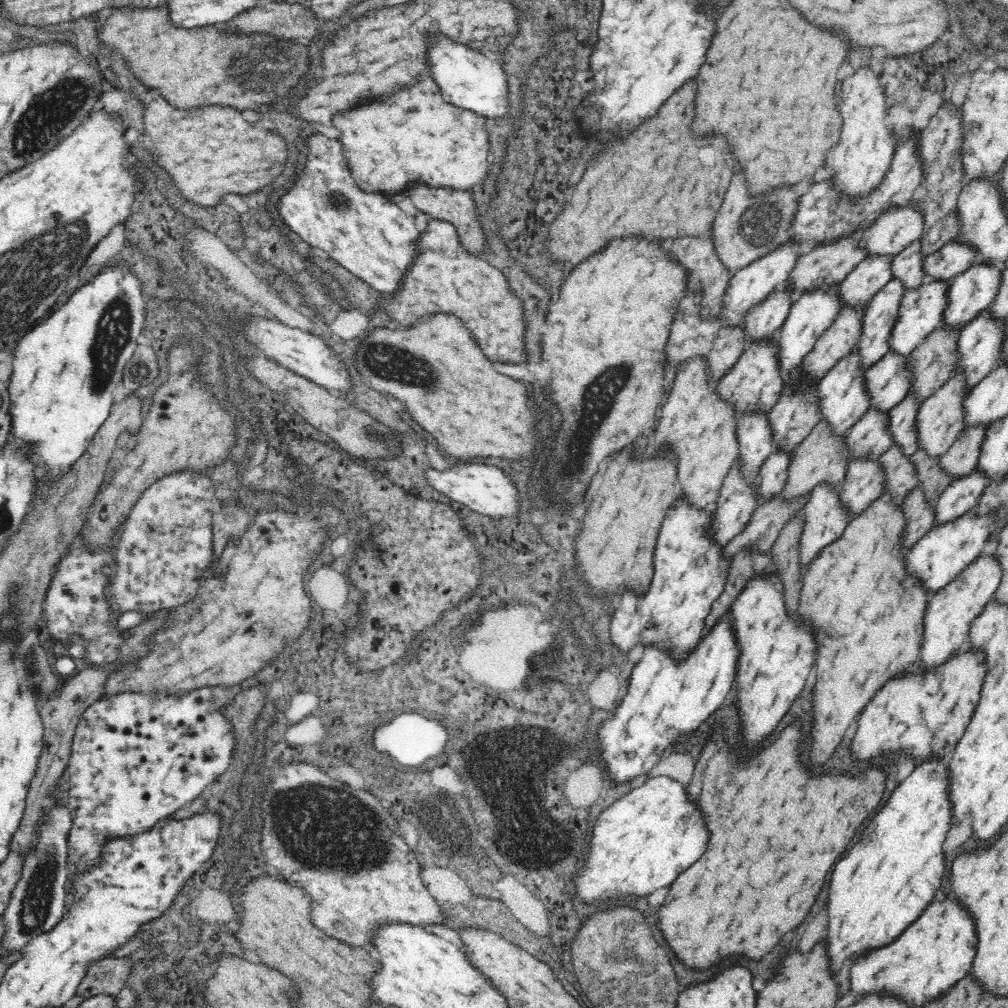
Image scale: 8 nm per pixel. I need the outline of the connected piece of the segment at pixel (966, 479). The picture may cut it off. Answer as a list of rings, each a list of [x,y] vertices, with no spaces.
[[[974,468],[972,472],[954,478],[936,502],[936,524],[956,520],[958,516],[976,508],[988,484],[990,476],[980,468]]]

